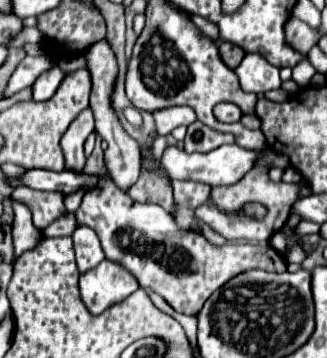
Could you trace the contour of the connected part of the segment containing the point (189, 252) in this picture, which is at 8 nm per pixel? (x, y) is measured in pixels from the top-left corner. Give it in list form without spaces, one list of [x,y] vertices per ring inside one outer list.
[[[107,173],[99,175],[99,187],[95,187],[95,191],[85,193],[75,215],[79,225],[95,229],[107,259],[127,267],[143,289],[161,295],[177,313],[197,315],[213,291],[247,269],[277,273],[287,269],[285,257],[269,245],[213,245],[197,231],[179,229],[171,213],[159,205],[135,203],[127,193],[115,187]]]

